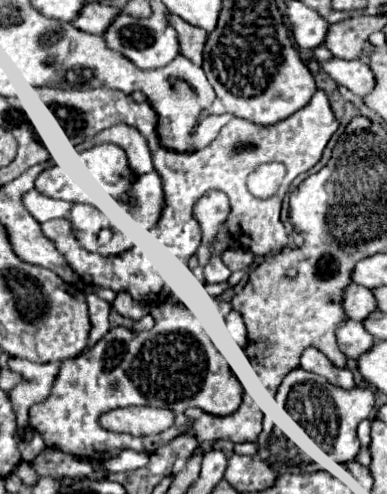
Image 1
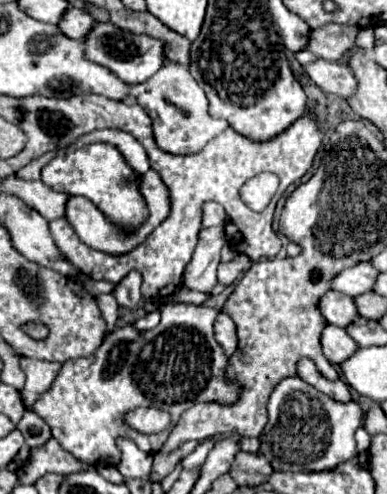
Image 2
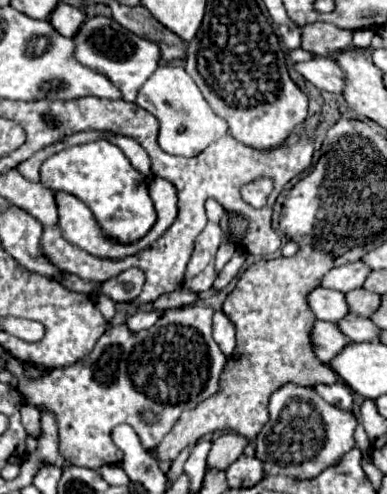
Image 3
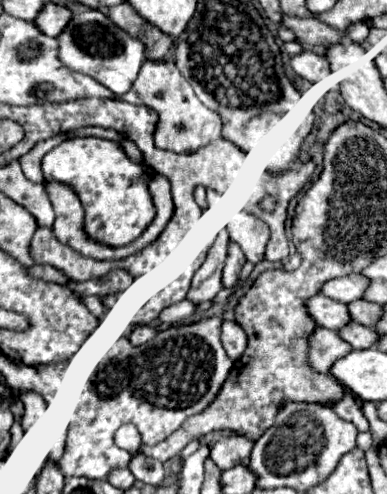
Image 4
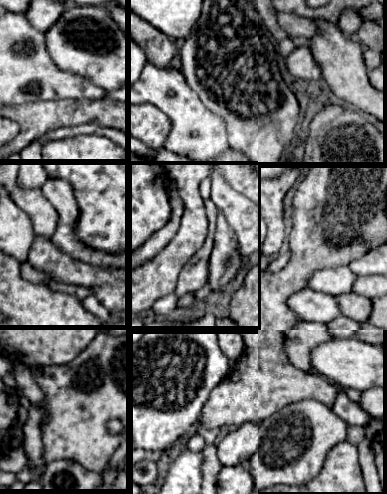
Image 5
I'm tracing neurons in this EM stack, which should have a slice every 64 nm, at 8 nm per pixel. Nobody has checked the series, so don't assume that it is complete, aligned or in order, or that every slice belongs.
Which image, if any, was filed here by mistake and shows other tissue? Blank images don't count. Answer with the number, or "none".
none

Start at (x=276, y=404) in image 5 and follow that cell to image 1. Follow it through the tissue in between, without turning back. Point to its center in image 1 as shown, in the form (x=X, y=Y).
(x=369, y=195)

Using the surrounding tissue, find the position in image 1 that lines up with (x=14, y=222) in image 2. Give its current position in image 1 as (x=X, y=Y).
(x=6, y=228)

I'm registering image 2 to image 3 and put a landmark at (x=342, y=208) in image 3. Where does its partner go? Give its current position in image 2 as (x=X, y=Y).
(x=340, y=212)

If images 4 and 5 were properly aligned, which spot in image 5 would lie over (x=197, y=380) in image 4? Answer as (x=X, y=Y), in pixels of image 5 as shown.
(x=195, y=379)

